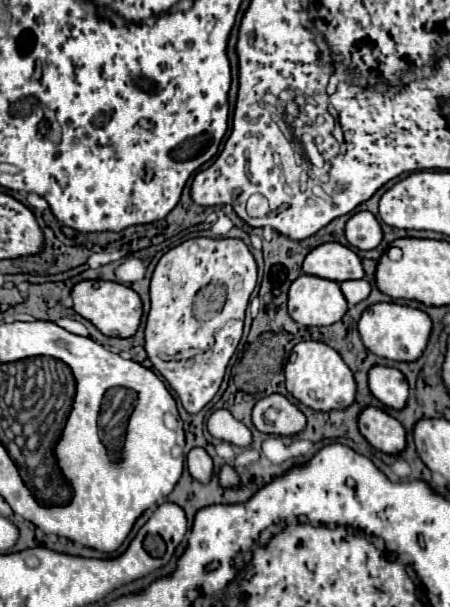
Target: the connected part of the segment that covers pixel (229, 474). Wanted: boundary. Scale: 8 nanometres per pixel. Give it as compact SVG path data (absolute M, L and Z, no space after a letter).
M222 465L218 471L218 485L224 489L240 487L240 475L232 465Z

